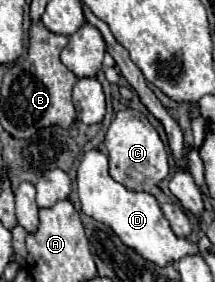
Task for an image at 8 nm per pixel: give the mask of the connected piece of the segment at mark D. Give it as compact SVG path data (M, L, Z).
M89 150L83 154L77 168L77 188L81 198L81 210L87 216L109 226L121 238L121 242L125 242L127 246L133 246L133 250L137 250L143 258L157 262L157 266L165 266L165 262L177 262L179 258L187 254L199 254L193 242L185 238L177 238L171 232L169 222L161 214L161 208L151 194L131 192L109 176L105 152Z

